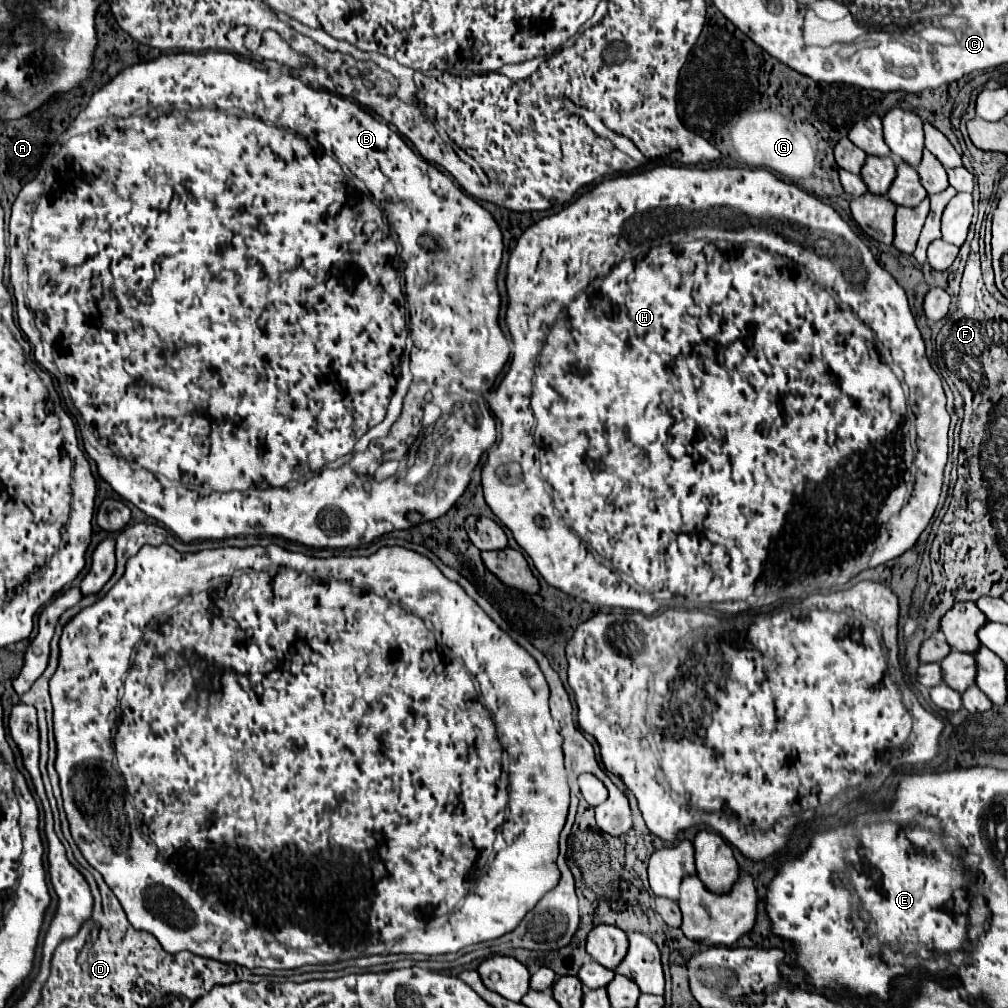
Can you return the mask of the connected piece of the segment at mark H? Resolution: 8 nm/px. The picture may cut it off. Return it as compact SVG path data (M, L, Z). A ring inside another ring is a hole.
M660 165L656 169L650 169L644 173L621 174L616 179L606 179L606 181L598 183L592 191L588 191L580 199L576 199L572 205L564 207L560 213L544 217L542 221L530 225L522 233L522 237L518 239L518 243L510 255L510 261L508 261L506 289L508 289L506 323L508 323L508 329L512 335L514 353L512 353L508 373L504 375L502 383L490 397L490 409L500 419L500 425L502 425L502 429L500 429L502 439L496 445L496 449L490 451L488 461L482 469L483 495L488 507L494 511L494 515L512 531L518 545L528 553L528 557L532 559L538 573L552 587L564 591L566 595L580 597L582 601L588 601L598 607L608 607L608 609L614 609L614 607L636 609L636 611L642 611L644 615L652 615L660 607L680 607L680 605L690 607L692 603L715 603L714 611L733 615L756 606L760 608L763 605L773 604L779 599L800 597L804 591L816 593L816 591L842 587L846 581L856 577L860 571L864 571L868 567L882 565L890 559L896 559L904 551L908 551L916 543L920 533L926 529L926 525L930 523L934 509L938 505L938 497L940 497L940 489L942 489L942 473L944 473L944 465L948 459L950 417L946 411L946 395L942 389L942 381L926 357L924 339L922 339L922 335L916 327L916 321L912 317L912 311L908 307L906 293L896 283L896 279L882 265L878 265L872 251L860 241L860 237L850 229L850 225L830 205L822 203L820 199L816 199L814 195L806 193L804 189L800 189L796 185L782 181L772 171L766 171L764 168L716 167L700 169L694 166ZM904 395L910 395L908 397L910 409L916 417L916 439L914 439L916 449L912 447L912 421L908 421L908 415L906 415L908 409L906 409ZM912 461L914 461L916 473L914 473L914 483L910 489ZM514 463L520 467L518 481L504 481L498 475L498 469L504 465L514 465Z

